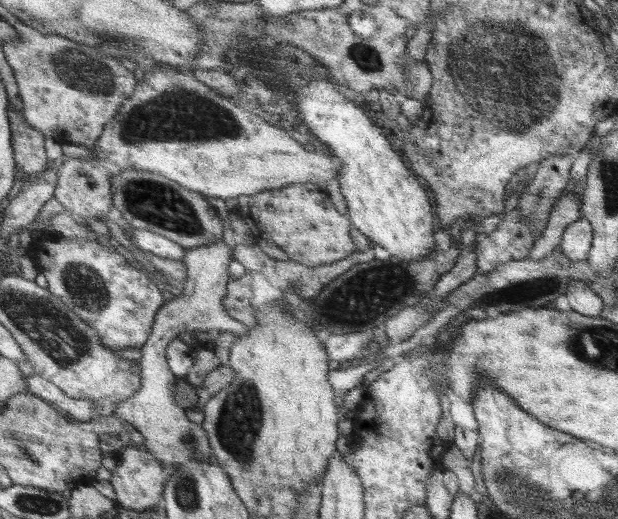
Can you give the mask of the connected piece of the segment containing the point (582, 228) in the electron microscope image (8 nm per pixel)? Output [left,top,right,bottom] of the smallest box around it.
[560,215,592,261]

